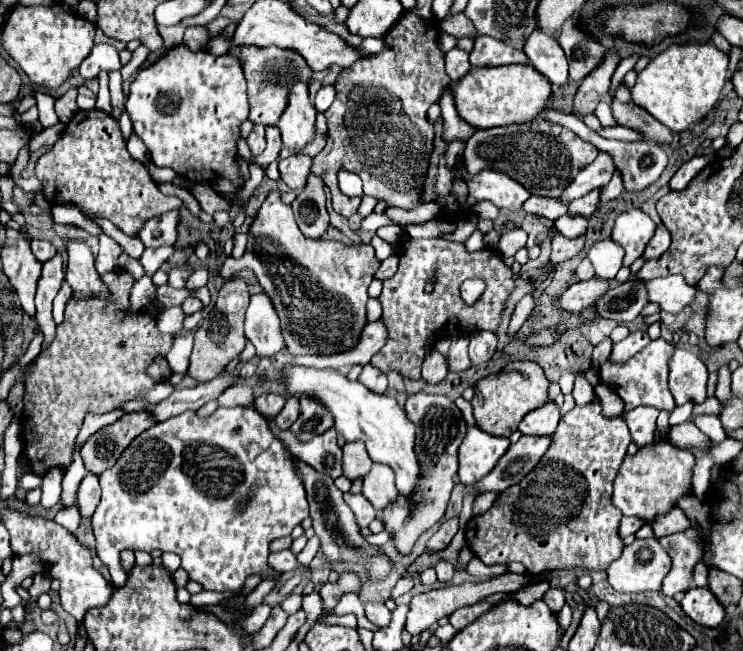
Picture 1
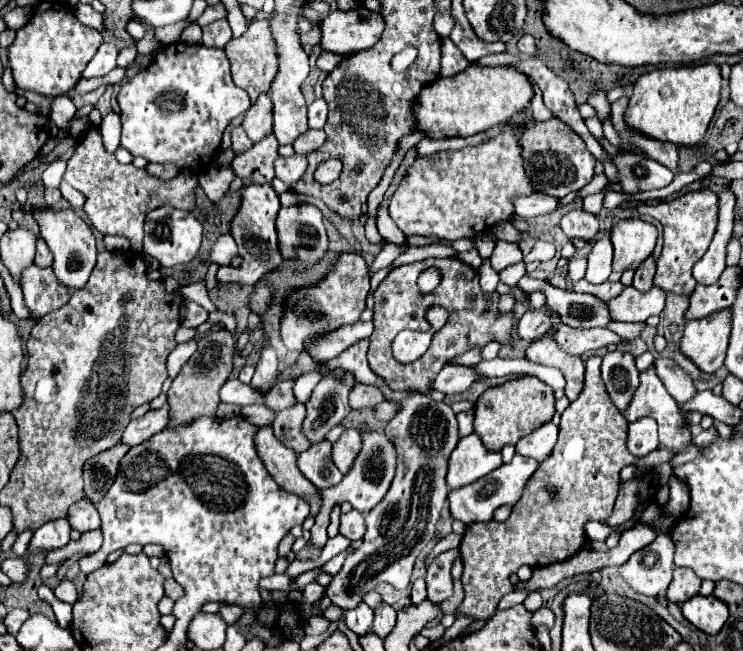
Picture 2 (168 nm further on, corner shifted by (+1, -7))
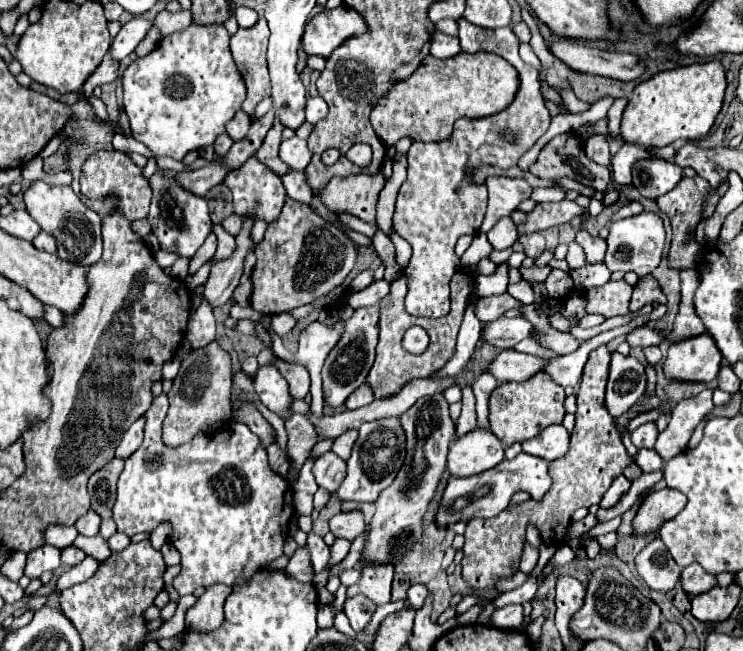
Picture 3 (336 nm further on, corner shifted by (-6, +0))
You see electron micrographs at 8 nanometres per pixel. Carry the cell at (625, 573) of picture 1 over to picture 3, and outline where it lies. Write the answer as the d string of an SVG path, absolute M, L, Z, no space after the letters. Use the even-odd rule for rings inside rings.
M657 535L637 557L635 567L641 579L655 591L671 591L681 575L681 569L673 561L671 553L665 549L665 543Z

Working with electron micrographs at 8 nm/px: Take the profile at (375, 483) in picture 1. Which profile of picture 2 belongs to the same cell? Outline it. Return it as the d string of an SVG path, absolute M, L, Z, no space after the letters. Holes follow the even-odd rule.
M384 430L364 432L362 434L362 448L360 448L350 472L342 478L342 482L338 486L320 490L322 508L318 510L316 524L310 530L312 532L312 544L316 548L324 548L324 544L326 544L326 528L330 524L330 512L332 512L332 508L336 504L342 504L342 502L350 500L350 504L356 510L360 510L362 514L370 512L370 508L374 508L384 498L384 494L388 492L388 488L392 484L392 478L394 478L394 470L396 470L396 450L394 450L390 438L384 434Z

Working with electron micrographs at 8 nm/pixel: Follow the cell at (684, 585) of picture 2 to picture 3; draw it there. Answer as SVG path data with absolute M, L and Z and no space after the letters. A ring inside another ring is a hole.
M691 563L681 571L681 585L689 597L695 597L713 589L717 585L717 579L715 575L709 575L701 565Z

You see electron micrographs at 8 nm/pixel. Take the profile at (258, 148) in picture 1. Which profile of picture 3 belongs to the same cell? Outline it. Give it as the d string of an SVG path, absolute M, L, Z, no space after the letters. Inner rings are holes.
M237 111L235 117L227 125L227 133L233 141L241 141L241 137L247 135L249 127L251 127L251 117L245 111Z

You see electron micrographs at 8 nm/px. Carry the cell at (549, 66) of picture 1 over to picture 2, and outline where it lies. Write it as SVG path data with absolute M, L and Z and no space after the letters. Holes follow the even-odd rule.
M524 34L520 40L518 40L518 50L526 56L536 56L536 42L530 34Z

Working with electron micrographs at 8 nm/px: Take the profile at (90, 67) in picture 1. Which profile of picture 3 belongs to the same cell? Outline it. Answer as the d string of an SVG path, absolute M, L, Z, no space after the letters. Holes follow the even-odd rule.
M135 17L129 23L125 23L121 27L119 35L111 43L111 51L109 51L111 53L111 59L113 61L125 59L137 47L137 43L147 35L147 31L151 29L151 25L153 25L151 21L145 21L141 17Z

